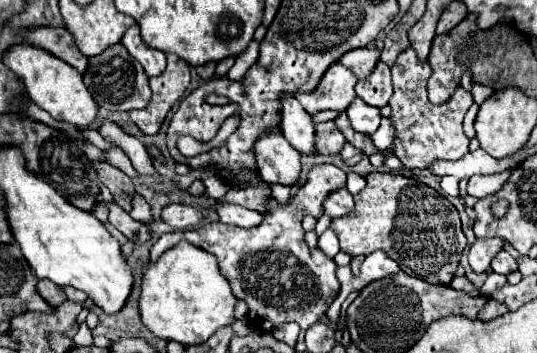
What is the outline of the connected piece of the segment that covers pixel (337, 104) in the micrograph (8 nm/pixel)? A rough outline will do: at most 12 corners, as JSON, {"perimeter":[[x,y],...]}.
{"perimeter":[[333,63],[313,91],[295,93],[307,113],[345,111],[357,77]]}

